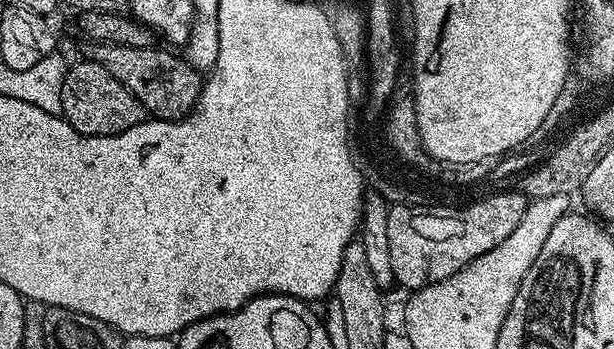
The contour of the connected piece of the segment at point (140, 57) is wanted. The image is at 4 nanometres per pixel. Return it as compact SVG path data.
M113 44L87 46L85 57L108 68L108 72L112 72L112 76L116 76L116 80L120 80L120 84L124 84L124 88L128 88L128 92L132 92L136 100L140 100L147 115L177 120L186 117L198 102L204 78L185 57L178 55L177 58L176 55L169 54L174 53L169 49L166 49L167 51L156 50L157 48L138 49L134 46Z

